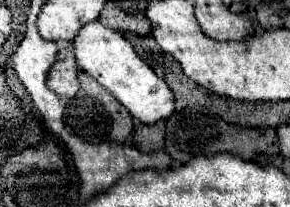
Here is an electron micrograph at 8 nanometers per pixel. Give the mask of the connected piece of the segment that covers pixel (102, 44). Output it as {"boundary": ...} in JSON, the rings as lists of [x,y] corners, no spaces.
{"boundary":[[[99,21],[87,23],[73,39],[73,47],[79,67],[109,89],[115,99],[141,123],[155,125],[175,113],[175,99],[169,85],[155,75],[155,71],[135,53],[133,45],[119,31],[103,27]]]}

